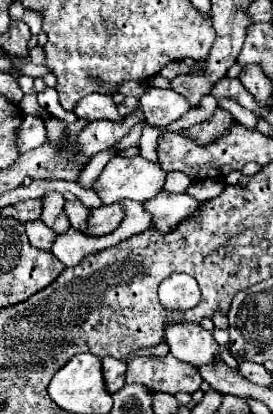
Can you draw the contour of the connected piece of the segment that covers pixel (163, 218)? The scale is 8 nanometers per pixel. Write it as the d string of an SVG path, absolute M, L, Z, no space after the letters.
M162 189L156 197L144 203L144 209L152 215L152 227L168 233L184 219L190 219L200 209L200 205L202 201L194 199L188 193L168 193Z

